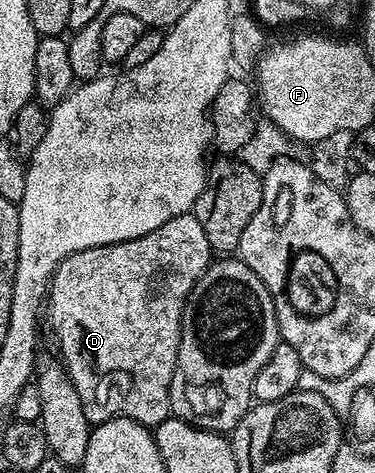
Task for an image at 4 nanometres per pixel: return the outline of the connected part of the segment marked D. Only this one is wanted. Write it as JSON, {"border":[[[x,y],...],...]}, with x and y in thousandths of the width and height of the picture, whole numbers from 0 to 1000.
{"border":[[[515,448],[469,455],[469,463],[448,463],[448,471],[416,480],[416,488],[395,488],[395,497],[373,497],[363,505],[341,505],[331,514],[245,522],[235,531],[213,531],[181,539],[155,558],[155,569],[133,588],[128,626],[117,636],[117,679],[133,685],[144,712],[155,719],[152,744],[173,778],[176,791],[192,801],[203,818],[203,835],[213,835],[213,852],[224,852],[224,877],[245,894],[293,890],[301,882],[339,882],[363,894],[392,903],[424,899],[437,884],[456,879],[453,812],[469,776],[469,751],[480,742],[480,708],[485,706],[485,653],[517,600],[533,581],[560,562],[565,529],[555,514],[555,497],[544,497],[544,480],[533,480],[533,463],[517,459]]]}

